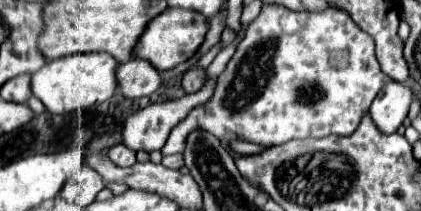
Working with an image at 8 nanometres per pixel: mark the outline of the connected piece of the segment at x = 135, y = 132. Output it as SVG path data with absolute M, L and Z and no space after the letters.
M213 77L206 81L206 85L192 95L184 95L182 99L174 99L174 101L162 101L162 103L154 103L154 105L148 105L132 115L128 115L128 119L124 121L124 131L122 131L122 143L126 147L130 147L132 151L158 151L164 141L168 139L170 131L176 127L176 123L180 123L184 119L184 115L188 115L188 111L192 107L198 107L198 105L206 103L213 95L214 88L216 86L217 78Z

